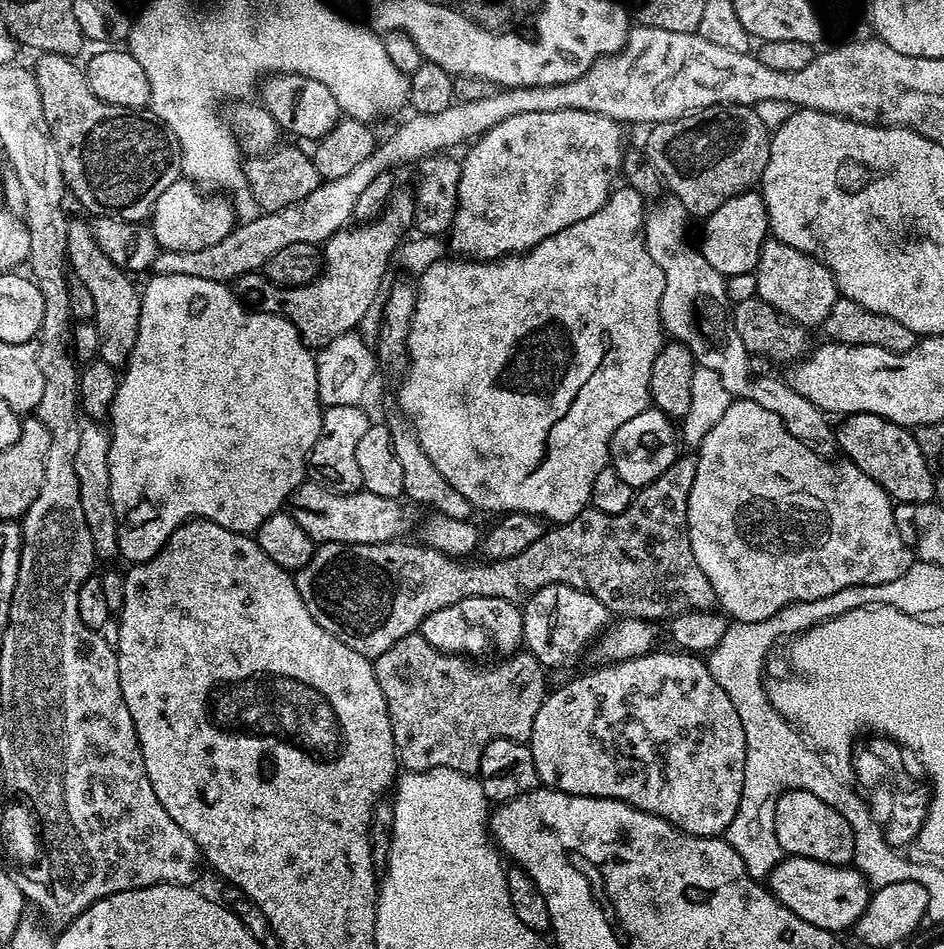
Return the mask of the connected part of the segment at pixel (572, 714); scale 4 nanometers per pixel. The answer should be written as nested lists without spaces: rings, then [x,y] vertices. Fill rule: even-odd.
[[[683,650],[672,652],[648,651],[644,656],[619,660],[616,664],[600,664],[593,672],[584,672],[573,680],[565,682],[545,695],[542,706],[538,706],[538,714],[534,714],[534,726],[530,737],[530,747],[534,766],[538,770],[540,784],[545,788],[556,788],[571,796],[593,796],[594,798],[610,798],[621,800],[643,812],[655,816],[663,816],[680,831],[691,836],[719,837],[734,822],[734,814],[738,814],[738,798],[742,798],[742,778],[746,774],[746,737],[743,734],[742,722],[730,702],[730,694],[710,674],[707,663],[699,655],[689,654]]]

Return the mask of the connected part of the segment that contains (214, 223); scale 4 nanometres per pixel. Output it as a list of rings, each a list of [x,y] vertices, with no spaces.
[[[177,178],[170,186],[166,186],[166,190],[162,190],[162,194],[158,194],[152,204],[150,227],[157,245],[163,250],[202,250],[202,246],[214,246],[214,242],[222,242],[222,238],[232,232],[238,220],[233,205],[223,198],[223,195],[201,190],[187,178]]]

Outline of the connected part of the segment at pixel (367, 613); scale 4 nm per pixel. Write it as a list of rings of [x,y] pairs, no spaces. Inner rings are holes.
[[[677,455],[664,473],[633,495],[630,506],[626,506],[622,514],[611,516],[589,506],[570,523],[549,527],[544,536],[538,538],[534,546],[522,550],[522,554],[514,554],[514,558],[505,560],[467,564],[470,563],[467,559],[447,556],[423,542],[321,544],[313,551],[306,566],[295,573],[298,594],[302,594],[302,602],[306,602],[310,618],[314,618],[322,630],[346,642],[350,650],[358,650],[358,654],[369,658],[390,650],[394,642],[413,635],[427,616],[454,602],[462,602],[462,598],[481,596],[523,602],[542,590],[542,586],[551,584],[569,584],[588,592],[598,598],[609,613],[620,618],[629,616],[651,622],[667,622],[683,612],[706,612],[717,607],[716,595],[706,574],[702,574],[702,566],[694,562],[694,550],[690,550],[688,537],[688,499],[695,473],[695,455]]]

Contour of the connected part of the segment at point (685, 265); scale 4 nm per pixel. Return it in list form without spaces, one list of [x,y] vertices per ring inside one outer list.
[[[680,204],[647,205],[644,214],[644,245],[662,270],[664,289],[660,303],[660,323],[663,331],[668,332],[673,341],[684,344],[690,350],[693,360],[699,367],[714,370],[722,386],[738,400],[758,402],[762,410],[778,414],[786,430],[798,442],[812,449],[818,455],[832,458],[837,455],[838,445],[833,425],[828,425],[829,417],[814,406],[798,390],[794,390],[783,379],[775,380],[775,375],[756,376],[750,370],[749,350],[732,329],[730,301],[726,294],[726,278],[701,254],[695,243],[688,241],[690,217]]]

